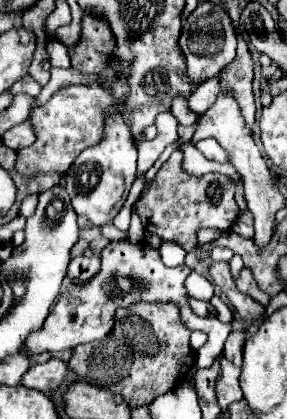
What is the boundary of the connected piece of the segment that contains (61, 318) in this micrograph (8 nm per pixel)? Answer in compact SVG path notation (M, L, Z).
M110 242L102 250L102 268L100 272L86 284L70 284L64 294L60 294L58 302L50 308L48 318L44 320L38 332L32 332L26 338L26 354L36 356L42 352L60 352L72 350L78 344L100 340L106 336L114 324L114 312L120 306L128 306L132 302L176 302L180 306L180 314L184 324L190 330L202 330L208 334L208 342L196 352L196 368L208 368L214 364L218 354L224 348L224 342L232 330L232 324L224 324L214 318L200 318L188 306L188 294L184 288L184 280L188 278L188 266L170 268L162 262L160 254L150 248L146 242L128 244L128 242Z

